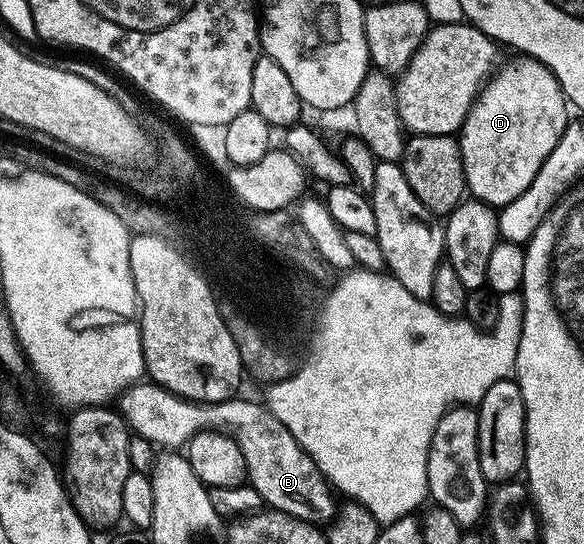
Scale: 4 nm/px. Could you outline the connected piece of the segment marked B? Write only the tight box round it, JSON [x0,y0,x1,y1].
[117,381,336,525]

